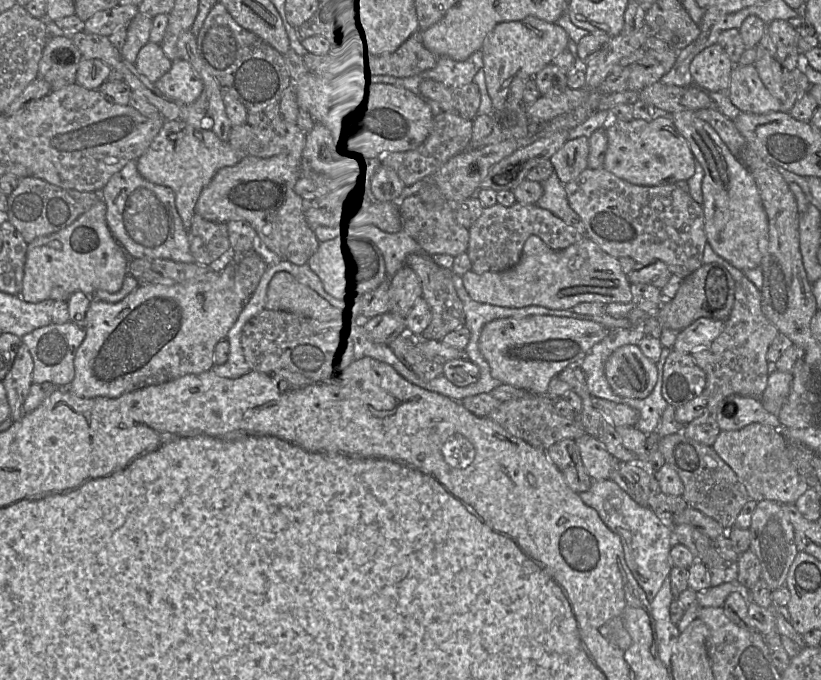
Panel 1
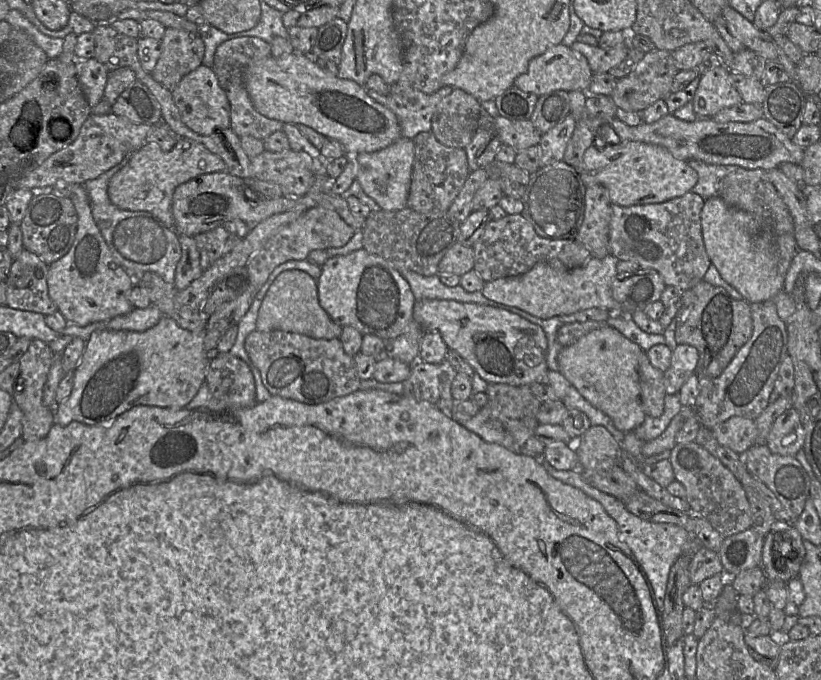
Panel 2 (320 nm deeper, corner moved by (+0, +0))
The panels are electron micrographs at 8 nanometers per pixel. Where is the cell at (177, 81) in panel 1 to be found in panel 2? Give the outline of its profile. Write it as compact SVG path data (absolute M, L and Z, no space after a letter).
M201 64L185 75L172 91L184 124L201 136L209 136L217 130L230 128L230 103L212 68Z

